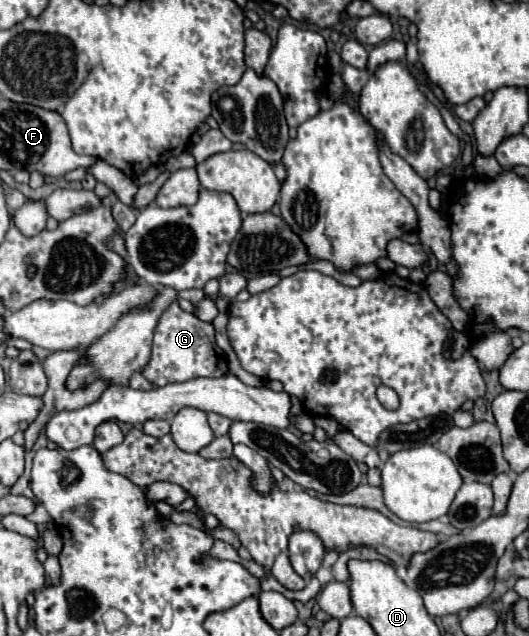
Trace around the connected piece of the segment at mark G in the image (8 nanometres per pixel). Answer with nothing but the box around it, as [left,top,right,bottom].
[141,303,227,387]

